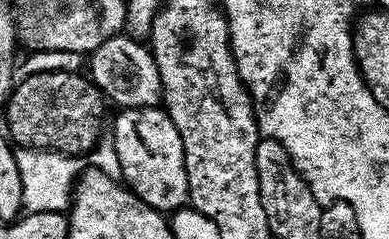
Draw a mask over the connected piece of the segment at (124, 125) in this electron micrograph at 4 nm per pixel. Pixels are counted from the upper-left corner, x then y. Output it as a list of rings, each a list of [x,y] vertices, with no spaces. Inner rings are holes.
[[[158,106],[122,108],[117,113],[114,118],[114,154],[118,157],[125,185],[153,210],[173,212],[183,209],[190,189],[184,164],[184,144],[180,132],[176,132],[176,124],[172,124],[165,109]]]

